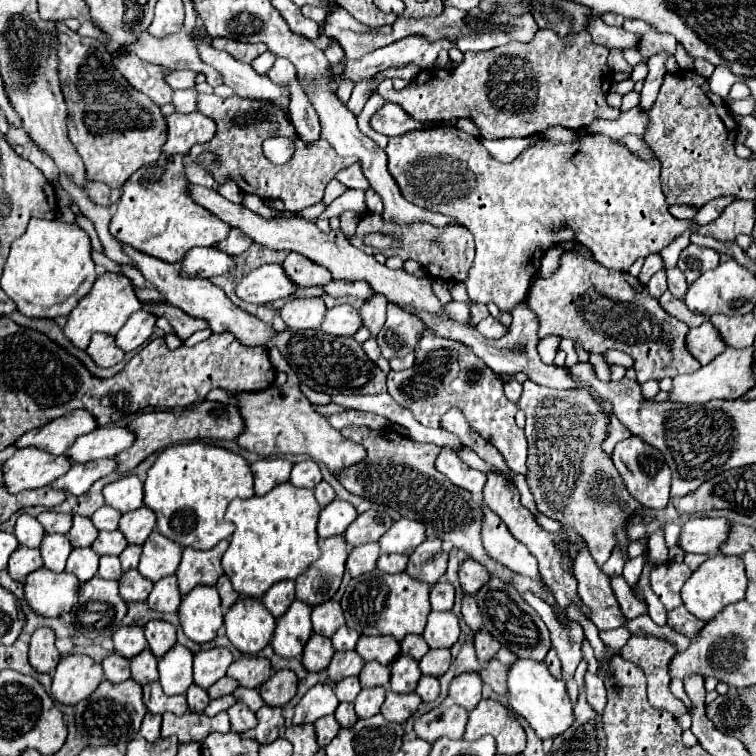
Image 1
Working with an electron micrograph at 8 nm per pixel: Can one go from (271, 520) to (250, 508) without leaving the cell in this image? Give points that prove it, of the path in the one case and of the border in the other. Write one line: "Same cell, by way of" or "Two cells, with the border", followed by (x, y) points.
Same cell, by way of (264, 507)

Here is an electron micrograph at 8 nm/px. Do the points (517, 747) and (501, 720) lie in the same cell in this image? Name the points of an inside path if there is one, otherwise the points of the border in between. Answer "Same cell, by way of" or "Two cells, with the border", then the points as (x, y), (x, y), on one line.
Same cell, by way of (517, 742)

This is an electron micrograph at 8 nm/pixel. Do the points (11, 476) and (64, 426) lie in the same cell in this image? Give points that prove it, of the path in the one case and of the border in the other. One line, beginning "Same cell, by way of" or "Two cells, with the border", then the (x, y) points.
Two cells, with the border (17, 449), (21, 450), (33, 447), (33, 449), (43, 450), (45, 453), (48, 454), (53, 454), (56, 456), (65, 455)

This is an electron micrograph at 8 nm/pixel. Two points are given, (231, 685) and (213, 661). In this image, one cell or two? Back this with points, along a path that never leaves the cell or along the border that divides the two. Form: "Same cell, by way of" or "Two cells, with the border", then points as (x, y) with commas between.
Two cells, with the border (207, 690), (208, 688), (211, 688), (216, 682), (218, 682), (220, 678), (223, 678), (227, 675)

